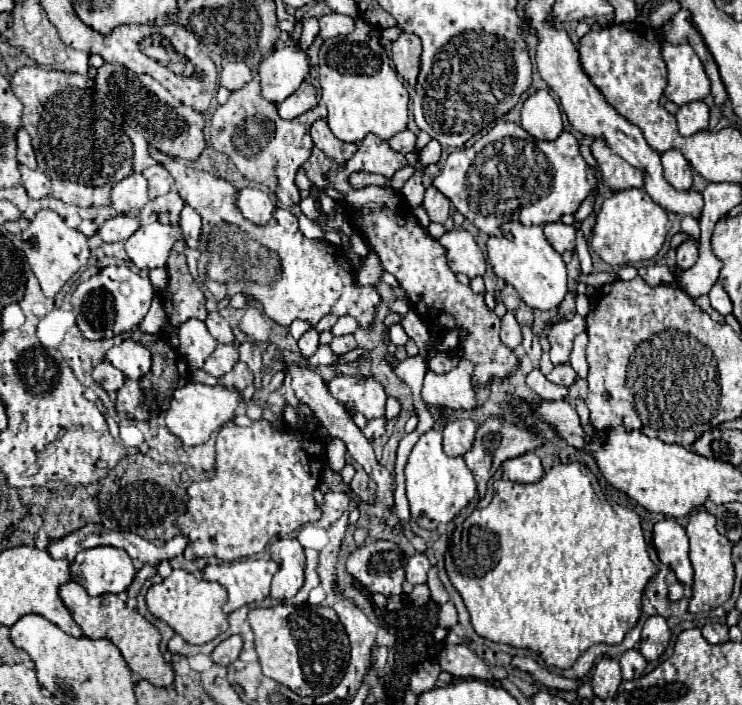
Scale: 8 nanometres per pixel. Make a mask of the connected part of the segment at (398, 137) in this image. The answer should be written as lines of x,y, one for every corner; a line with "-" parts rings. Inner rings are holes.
402,131
402,133
396,133
392,139
388,139
388,145
392,151
396,153
408,153
414,149
414,143
416,143
416,135
410,133
410,131

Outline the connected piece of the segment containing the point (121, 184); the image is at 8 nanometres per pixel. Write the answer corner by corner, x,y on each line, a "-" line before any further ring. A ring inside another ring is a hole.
130,173
126,179
118,181
110,193
112,207
118,213
136,213
140,211
148,199
148,185
146,177
140,173

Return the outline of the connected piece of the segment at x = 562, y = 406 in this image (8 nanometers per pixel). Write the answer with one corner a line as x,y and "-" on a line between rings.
544,401
538,407
538,415
556,427
560,437
576,449
586,449
590,437
586,435
576,409
568,401

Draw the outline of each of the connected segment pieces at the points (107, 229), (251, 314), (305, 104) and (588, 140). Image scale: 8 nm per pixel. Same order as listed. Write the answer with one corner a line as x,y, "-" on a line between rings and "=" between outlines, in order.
122,215
122,217
108,219
108,221
98,229
98,235
100,235
100,239
106,241
106,243
126,241
138,227
140,227
140,221
136,219
136,215
=
248,305
246,307
246,315
242,317
240,321
240,329
246,333
248,339
252,341
266,341
268,335
270,335
270,327
268,323
264,321
262,313
254,307
254,305
=
304,81
304,83
298,87
298,91
294,91
290,97
286,97
286,99
284,99
282,103
278,103
276,107
278,107
280,117
286,119
286,121
290,121
290,119
306,113
308,109
316,107
316,89
314,89
308,81
=
582,137
580,141
578,141
578,145
580,145
580,153
582,153
582,157
586,159
586,163
588,165
596,165
596,161
594,161
594,157
592,157
592,153
590,153
590,145
592,145
592,137

